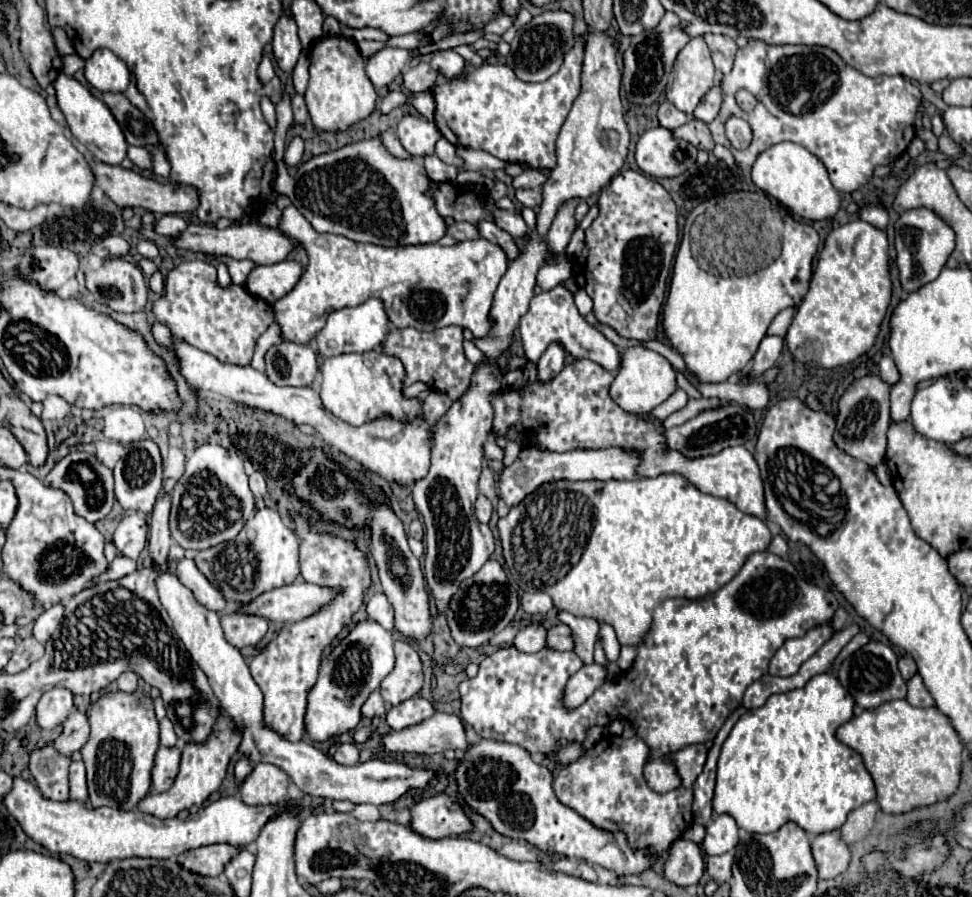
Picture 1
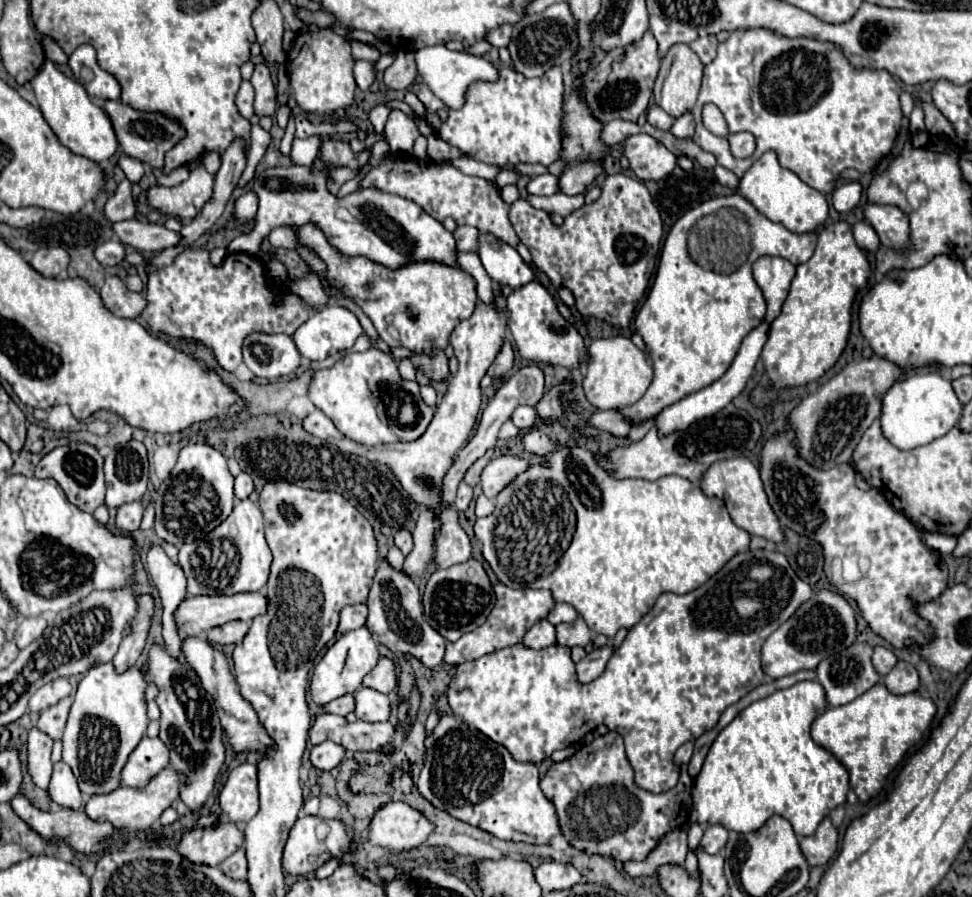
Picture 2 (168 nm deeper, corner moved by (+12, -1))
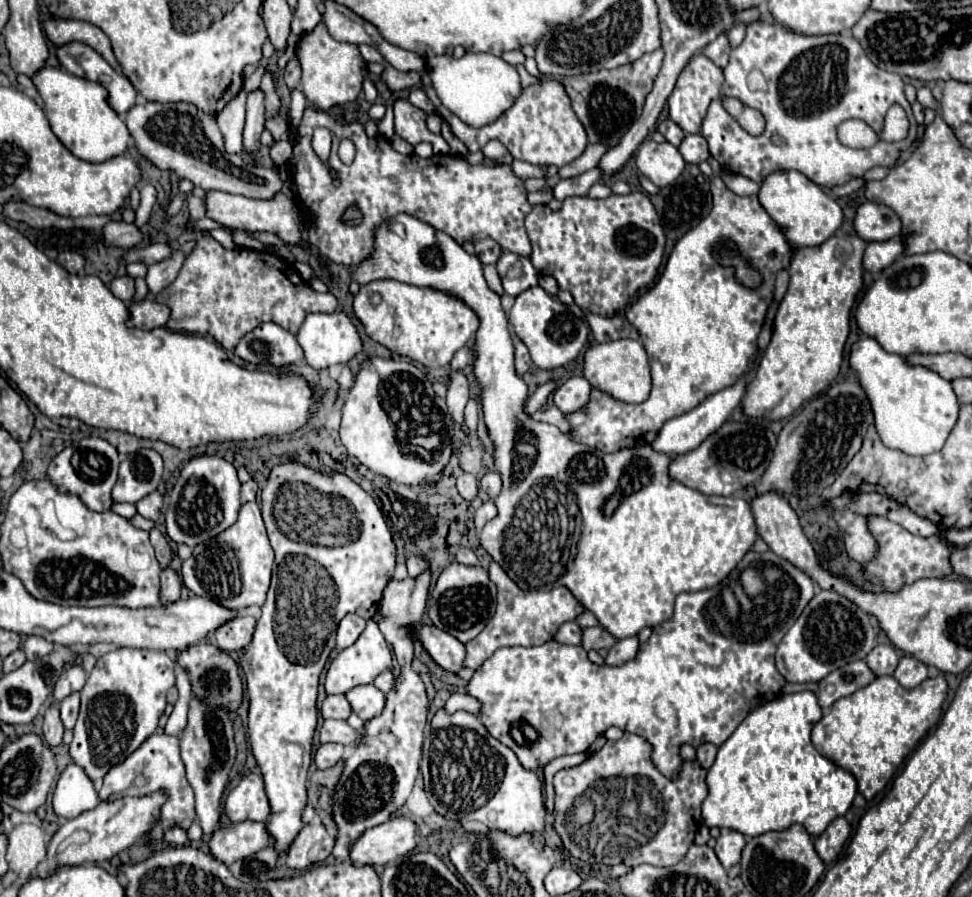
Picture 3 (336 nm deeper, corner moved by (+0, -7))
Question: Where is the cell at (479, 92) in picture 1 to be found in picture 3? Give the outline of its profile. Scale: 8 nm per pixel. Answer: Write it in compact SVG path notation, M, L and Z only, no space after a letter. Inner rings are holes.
M548 78L536 86L524 88L520 98L514 102L514 106L508 112L504 112L494 124L488 124L478 130L470 128L456 114L452 114L448 108L444 108L432 86L424 86L424 92L432 100L432 104L434 104L436 112L442 116L442 120L446 120L450 124L450 130L454 132L454 136L458 136L468 146L470 152L482 150L484 144L490 140L500 140L516 160L522 160L522 162L528 162L534 166L558 166L560 168L560 166L570 164L574 158L578 158L588 146L584 126L576 118L576 114L570 106L570 98L566 96L564 86L558 80Z

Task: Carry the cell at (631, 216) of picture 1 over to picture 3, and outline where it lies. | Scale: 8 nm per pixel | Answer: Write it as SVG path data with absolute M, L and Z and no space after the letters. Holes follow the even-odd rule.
M634 190L626 196L608 196L604 200L594 200L588 196L572 196L562 202L560 210L550 210L540 204L534 206L526 216L526 232L532 242L530 262L542 276L552 276L562 290L568 290L574 298L574 304L586 312L600 316L614 316L618 310L626 308L640 288L648 286L662 262L664 254L664 232L658 220L658 214L648 200L648 196L640 190Z

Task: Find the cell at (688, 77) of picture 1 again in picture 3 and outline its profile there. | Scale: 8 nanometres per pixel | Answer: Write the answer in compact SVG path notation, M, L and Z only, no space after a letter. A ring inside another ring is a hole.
M696 54L688 66L680 72L678 80L676 80L676 86L670 94L670 98L667 100L667 107L670 108L670 118L686 132L686 134L698 134L700 132L700 126L702 126L702 120L706 116L706 110L710 106L710 102L714 98L720 98L720 86L724 82L724 76L722 76L722 70L712 62L708 60L706 56L702 54Z

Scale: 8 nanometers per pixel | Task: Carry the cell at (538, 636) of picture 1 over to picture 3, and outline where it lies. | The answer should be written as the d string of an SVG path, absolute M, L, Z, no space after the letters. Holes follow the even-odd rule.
M566 622L564 626L560 626L558 634L554 636L554 640L562 642L562 644L572 644L572 646L580 646L582 644L582 628L576 622Z

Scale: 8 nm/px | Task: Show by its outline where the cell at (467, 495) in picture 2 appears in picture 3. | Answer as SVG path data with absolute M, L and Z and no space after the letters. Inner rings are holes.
M462 472L458 476L458 492L464 500L472 500L478 492L478 478L470 472Z

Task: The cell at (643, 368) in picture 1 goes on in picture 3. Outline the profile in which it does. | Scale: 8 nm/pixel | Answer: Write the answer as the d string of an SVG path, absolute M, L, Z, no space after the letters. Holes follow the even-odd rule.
M620 338L612 342L596 342L584 352L584 364L582 364L584 378L590 382L590 386L608 392L610 396L622 400L622 402L644 402L650 394L652 378L650 378L650 366L644 346L638 340Z

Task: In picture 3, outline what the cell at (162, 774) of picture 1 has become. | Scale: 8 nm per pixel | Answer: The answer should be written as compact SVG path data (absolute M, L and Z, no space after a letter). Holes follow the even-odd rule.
M152 734L148 736L120 766L112 766L108 774L102 780L102 788L98 792L102 802L112 802L124 796L148 796L152 792L164 792L166 802L160 808L158 820L152 830L144 836L144 844L154 844L164 840L164 832L168 828L180 826L182 830L188 830L196 812L194 812L194 792L186 780L184 762L180 758L180 746L178 746L178 736L168 736L168 734Z

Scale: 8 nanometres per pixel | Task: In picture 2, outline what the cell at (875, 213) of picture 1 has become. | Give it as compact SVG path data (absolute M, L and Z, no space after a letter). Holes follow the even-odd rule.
M866 220L854 224L854 238L856 238L856 244L868 252L876 252L880 246L880 240L878 240L874 228Z

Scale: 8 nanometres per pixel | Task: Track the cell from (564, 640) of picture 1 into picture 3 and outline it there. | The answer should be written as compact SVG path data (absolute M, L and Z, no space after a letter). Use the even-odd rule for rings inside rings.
M602 626L584 628L582 630L582 648L584 650L600 650L600 648L612 648L616 644L616 638L608 634Z

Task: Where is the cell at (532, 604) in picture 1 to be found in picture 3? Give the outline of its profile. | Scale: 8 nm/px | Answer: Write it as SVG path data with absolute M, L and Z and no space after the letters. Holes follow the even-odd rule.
M490 562L488 574L490 574L490 580L498 588L498 606L496 606L496 614L484 626L484 630L474 640L470 640L466 644L464 666L472 668L472 670L478 670L484 664L484 660L488 660L498 648L504 648L504 646L538 646L538 644L552 640L556 630L564 622L572 622L584 612L584 606L564 586L554 588L550 592L524 594L524 590L520 590L496 562Z

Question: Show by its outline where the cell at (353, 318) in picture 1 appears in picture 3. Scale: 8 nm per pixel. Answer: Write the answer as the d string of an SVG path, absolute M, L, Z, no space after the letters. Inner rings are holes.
M344 312L308 314L296 334L296 340L302 346L304 358L312 368L328 368L332 364L346 364L358 352L362 352L362 342L356 332L356 326L352 324L352 320Z

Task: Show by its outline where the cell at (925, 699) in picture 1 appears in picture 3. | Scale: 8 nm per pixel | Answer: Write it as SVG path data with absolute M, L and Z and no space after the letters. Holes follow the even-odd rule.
M902 656L898 662L898 668L894 672L894 678L904 686L904 688L914 688L922 680L928 678L928 666L914 656Z

